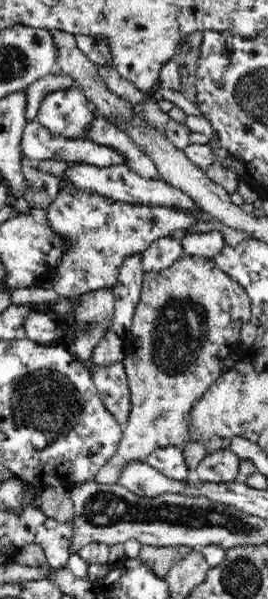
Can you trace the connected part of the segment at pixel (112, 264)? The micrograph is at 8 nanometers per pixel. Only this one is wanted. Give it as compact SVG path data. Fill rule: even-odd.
M59 191L47 217L51 231L67 241L67 253L63 253L53 279L53 291L57 291L63 299L73 299L97 289L113 289L119 279L119 269L127 257L143 255L153 241L171 237L177 229L197 223L197 217L187 211L121 203L97 193L89 195L87 191L75 191L73 195Z

